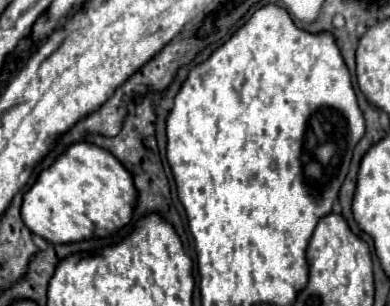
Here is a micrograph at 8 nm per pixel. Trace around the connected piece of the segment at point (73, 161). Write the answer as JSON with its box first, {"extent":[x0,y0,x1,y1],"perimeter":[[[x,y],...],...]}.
{"extent":[22,141,136,243],"perimeter":[[[88,141],[68,145],[54,163],[40,171],[34,185],[22,197],[24,225],[50,243],[72,243],[88,237],[108,237],[132,217],[136,189],[132,175],[106,149]]]}

